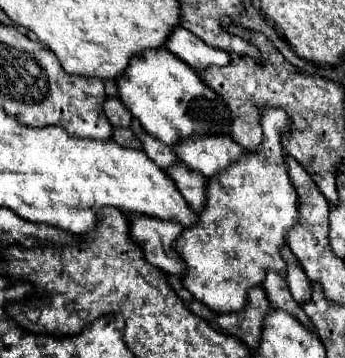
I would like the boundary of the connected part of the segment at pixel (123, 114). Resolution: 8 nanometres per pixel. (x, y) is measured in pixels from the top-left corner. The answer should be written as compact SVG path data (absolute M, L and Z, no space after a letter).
M107 98L107 108L105 108L105 112L107 112L107 118L111 120L111 124L113 124L115 128L129 128L129 126L131 126L133 116L131 116L131 112L121 104L119 98Z

